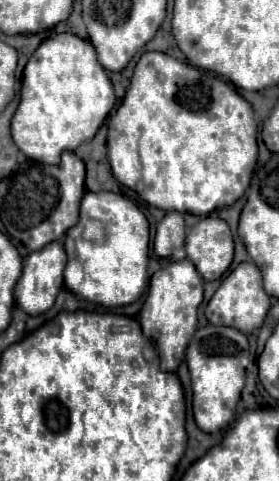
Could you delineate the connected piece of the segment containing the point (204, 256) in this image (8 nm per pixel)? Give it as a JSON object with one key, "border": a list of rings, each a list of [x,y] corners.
{"border":[[[217,216],[199,220],[187,234],[185,250],[203,280],[221,278],[233,260],[233,238],[227,222]]]}

